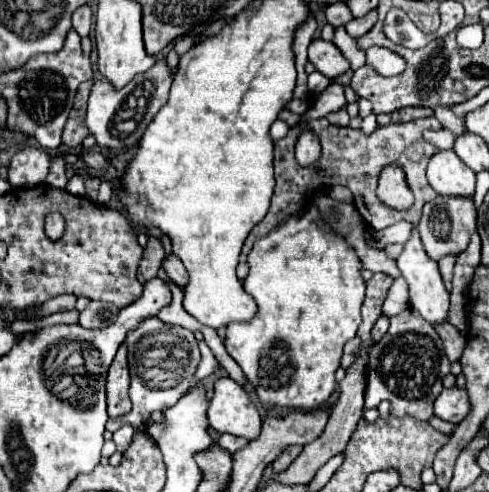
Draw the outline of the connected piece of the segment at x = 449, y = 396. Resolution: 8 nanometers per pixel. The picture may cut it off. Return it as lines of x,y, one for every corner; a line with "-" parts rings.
443,389
435,399
435,415
449,423
461,423
469,413
469,397
465,389

